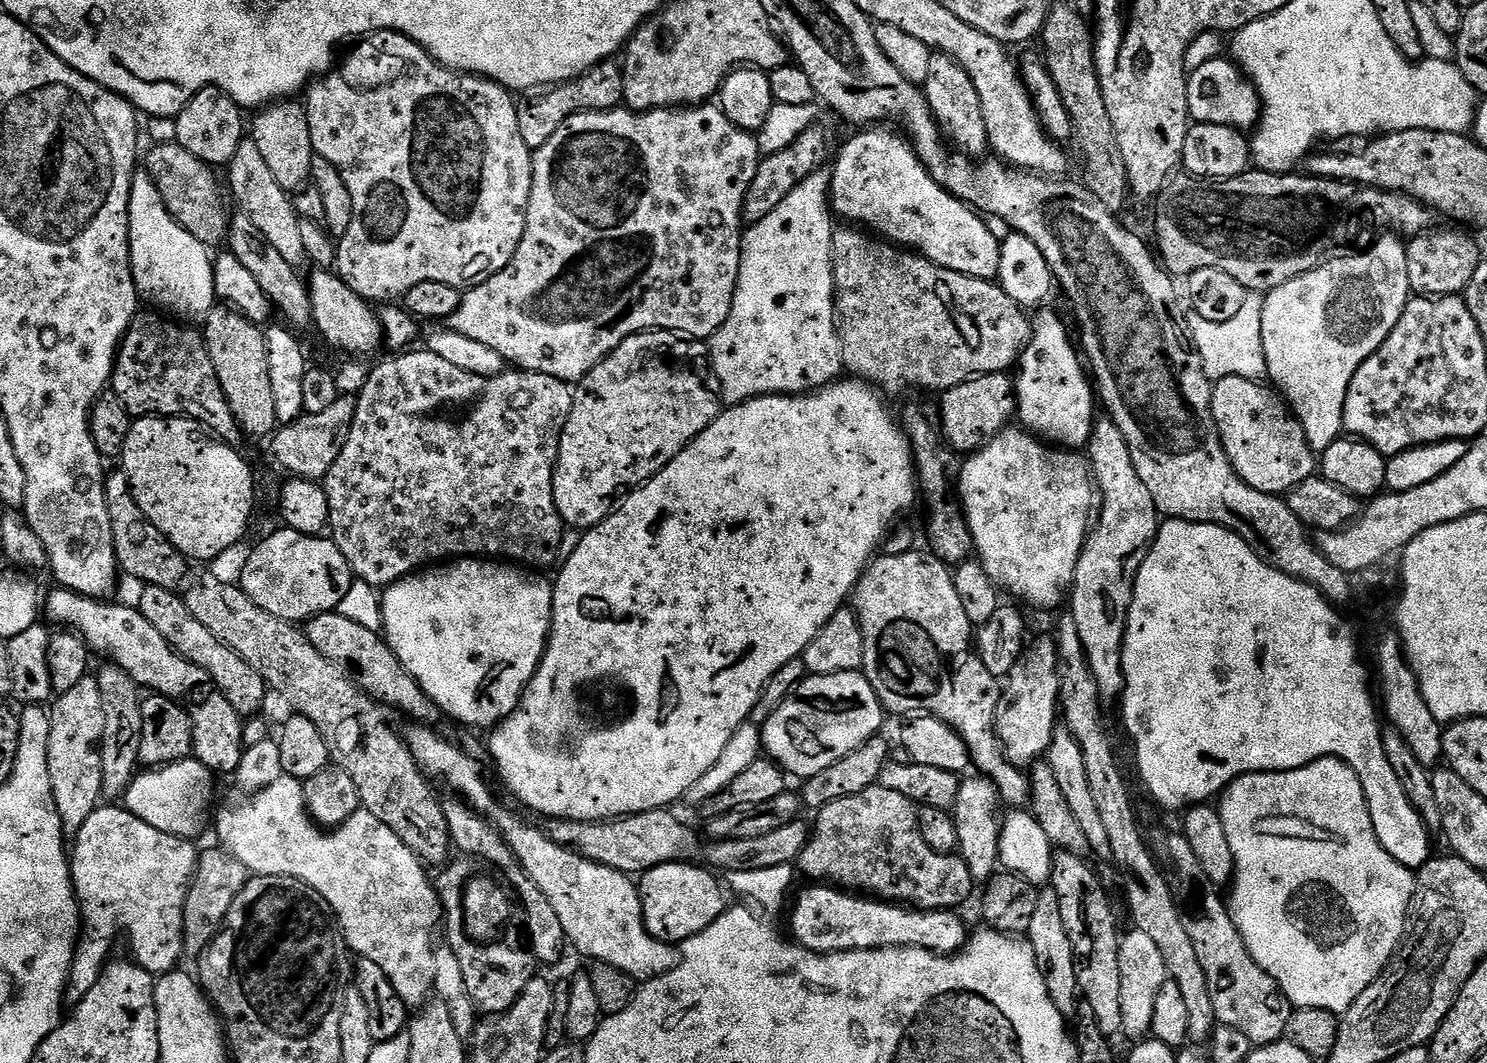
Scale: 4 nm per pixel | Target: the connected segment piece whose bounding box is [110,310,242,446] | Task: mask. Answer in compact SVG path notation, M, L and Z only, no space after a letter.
M148 310L145 316L144 313L136 315L116 353L111 391L122 398L133 418L186 416L190 420L199 420L225 444L239 445L239 440L242 440L240 423L226 402L222 382L218 382L218 374L210 362L203 335L192 328L195 327L185 326L152 310Z

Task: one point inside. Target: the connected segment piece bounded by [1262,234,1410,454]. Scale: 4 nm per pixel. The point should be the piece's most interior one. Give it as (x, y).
(1317, 329)

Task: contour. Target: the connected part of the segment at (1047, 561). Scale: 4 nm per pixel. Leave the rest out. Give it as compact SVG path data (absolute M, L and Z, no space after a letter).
M1009 426L981 444L961 463L958 491L964 516L968 519L970 526L975 555L978 557L980 565L986 570L988 577L996 583L997 589L1003 590L1005 593L1008 591L1010 595L1017 596L1018 599L1025 600L1026 603L1033 604L1036 608L1052 608L1063 596L1065 599L1066 593L1071 589L1078 558L1084 549L1084 541L1088 539L1090 521L1094 516L1094 477L1089 461L1079 451L1061 450L1055 446L1049 446L1023 427Z

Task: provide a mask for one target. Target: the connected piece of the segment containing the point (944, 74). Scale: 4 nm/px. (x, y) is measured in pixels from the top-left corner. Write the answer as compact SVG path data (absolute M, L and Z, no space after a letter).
M933 54L930 58L930 71L926 73L926 82L922 87L930 110L951 147L968 158L983 157L990 145L986 122L982 118L982 102L978 102L978 90L974 90L970 74L966 74L966 70L962 70L962 66L954 58Z

